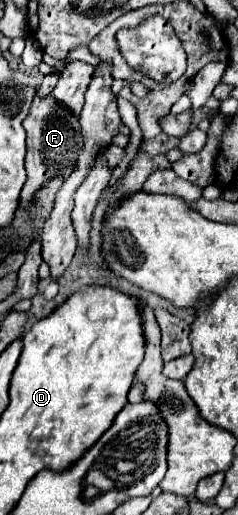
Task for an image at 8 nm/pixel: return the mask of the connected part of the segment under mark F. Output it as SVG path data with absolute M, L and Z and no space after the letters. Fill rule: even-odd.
M49 94L45 98L35 96L31 110L23 120L23 128L27 130L27 182L21 192L21 206L23 210L29 210L33 206L37 190L43 184L47 184L55 176L69 176L73 172L81 150L81 124L69 108L65 108Z

